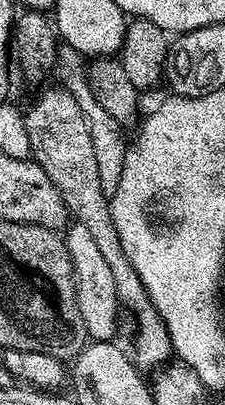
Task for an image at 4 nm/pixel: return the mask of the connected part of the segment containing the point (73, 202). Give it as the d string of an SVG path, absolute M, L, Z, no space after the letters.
M60 87L42 92L24 111L31 158L44 170L46 177L50 177L54 189L58 189L69 216L75 222L86 225L102 257L106 257L106 265L110 265L110 274L114 277L117 304L123 310L125 307L136 318L136 340L132 343L132 351L130 349L131 358L141 372L152 373L173 358L170 333L166 333L166 325L158 309L154 309L142 281L138 281L138 273L134 273L130 261L126 261L126 253L122 253L122 243L118 241L118 233L108 208L110 199L104 195L99 180L88 119L72 92Z

